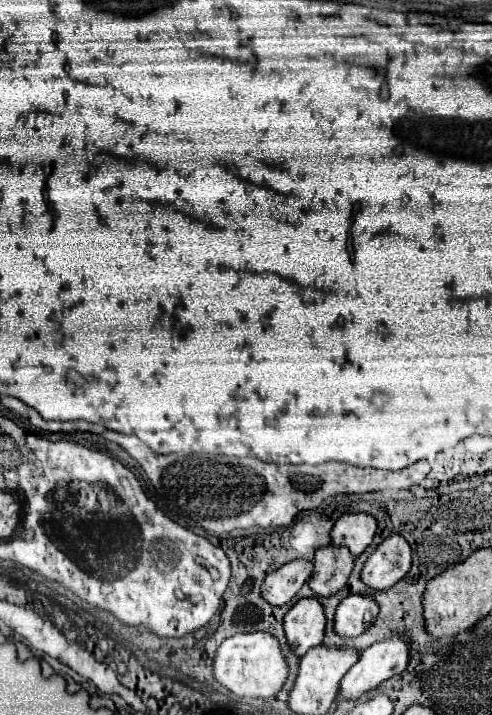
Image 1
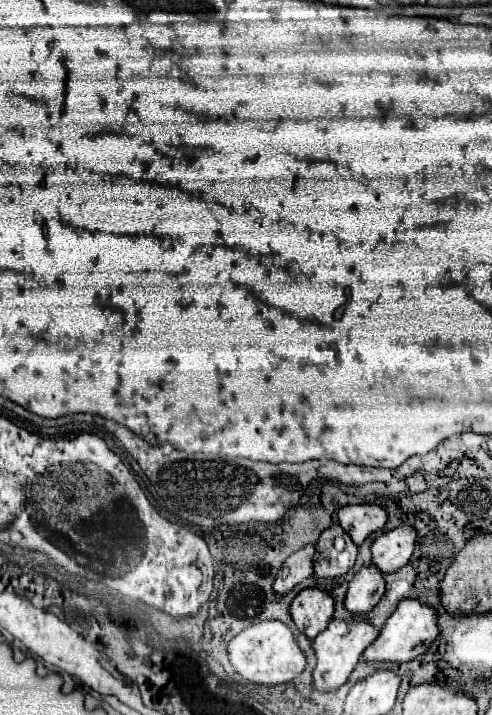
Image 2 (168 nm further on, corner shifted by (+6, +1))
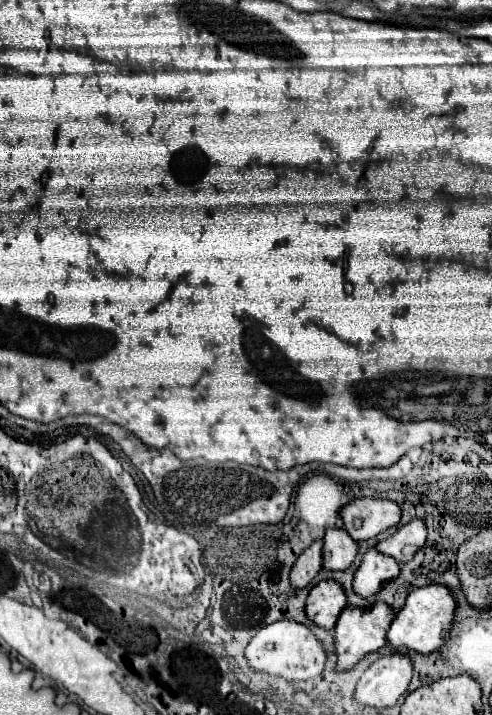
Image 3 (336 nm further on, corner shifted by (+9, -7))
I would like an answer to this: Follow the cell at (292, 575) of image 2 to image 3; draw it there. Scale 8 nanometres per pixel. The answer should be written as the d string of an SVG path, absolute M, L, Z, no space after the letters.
M316 539L296 561L292 573L290 573L290 581L292 587L302 589L306 587L316 573L322 569L322 539Z

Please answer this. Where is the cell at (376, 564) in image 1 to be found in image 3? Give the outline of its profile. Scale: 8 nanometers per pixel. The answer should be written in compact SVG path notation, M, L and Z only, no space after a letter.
M412 519L400 527L394 535L376 545L378 551L394 557L396 561L410 561L416 551L426 543L426 523L422 519Z

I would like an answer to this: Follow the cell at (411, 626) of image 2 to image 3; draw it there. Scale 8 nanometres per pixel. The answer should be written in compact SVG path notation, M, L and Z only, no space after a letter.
M432 583L432 585L424 585L420 589L414 589L408 595L406 605L398 611L396 619L392 621L392 625L388 629L388 643L406 645L408 649L416 649L420 653L436 651L450 639L450 627L454 623L456 605L458 605L458 601L446 585Z

